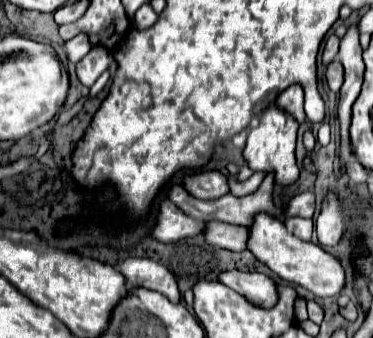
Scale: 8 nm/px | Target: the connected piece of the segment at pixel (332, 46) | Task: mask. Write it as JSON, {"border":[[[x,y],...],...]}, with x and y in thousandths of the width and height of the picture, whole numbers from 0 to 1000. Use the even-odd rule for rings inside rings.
{"border":[[[885,104],[879,121],[874,121],[874,139],[869,139],[869,157],[863,157],[869,192],[879,192],[879,186],[906,163],[906,145],[912,145],[912,109]]]}

